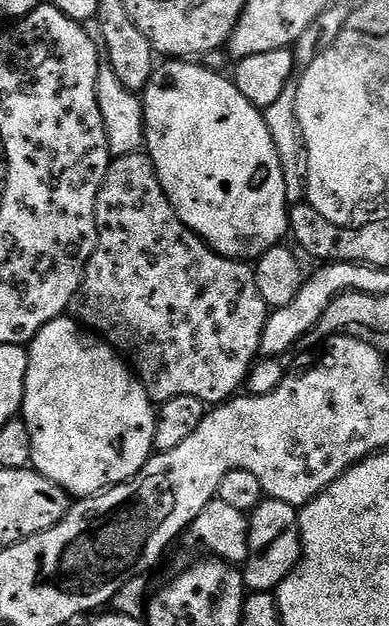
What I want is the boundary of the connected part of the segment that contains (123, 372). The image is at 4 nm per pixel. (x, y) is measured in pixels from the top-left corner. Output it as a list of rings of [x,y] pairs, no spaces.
[[[72,317],[50,321],[27,348],[22,418],[26,429],[30,429],[31,466],[72,497],[98,495],[138,475],[154,454],[152,442],[157,408],[116,348]]]

